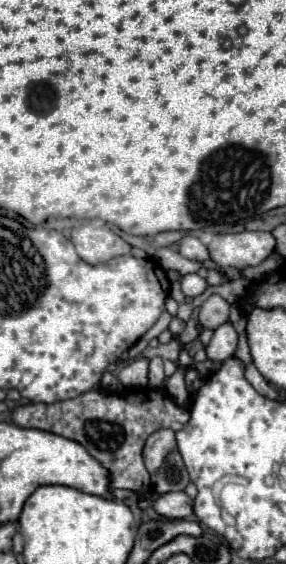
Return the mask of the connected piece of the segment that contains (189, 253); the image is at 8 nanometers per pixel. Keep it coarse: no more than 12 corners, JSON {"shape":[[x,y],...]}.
{"shape":[[186,235],[180,255],[196,261],[210,259],[206,245]]}

